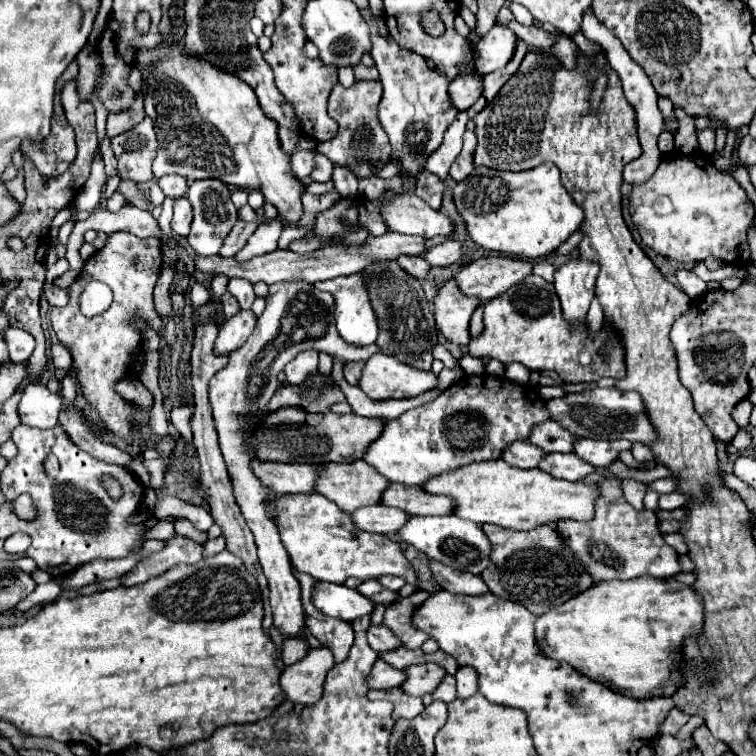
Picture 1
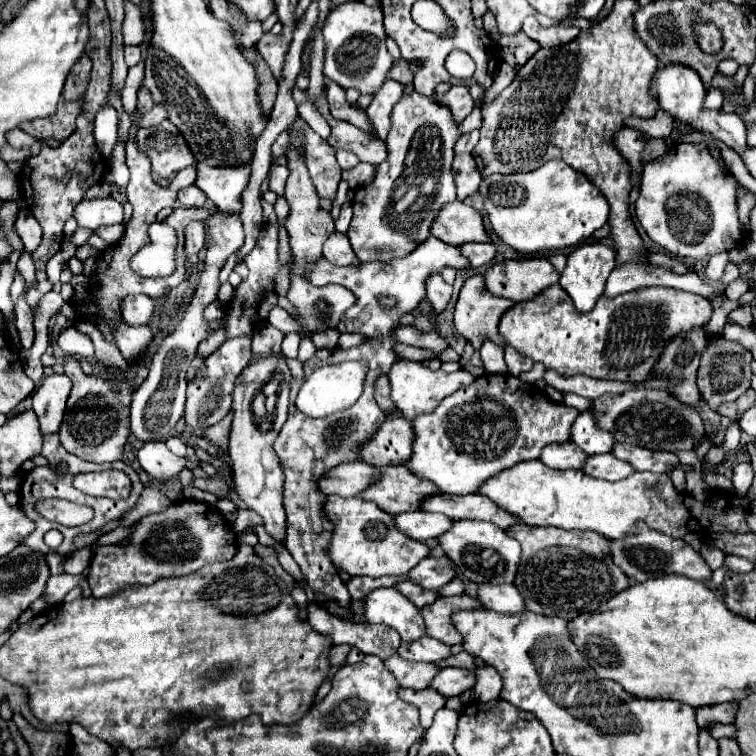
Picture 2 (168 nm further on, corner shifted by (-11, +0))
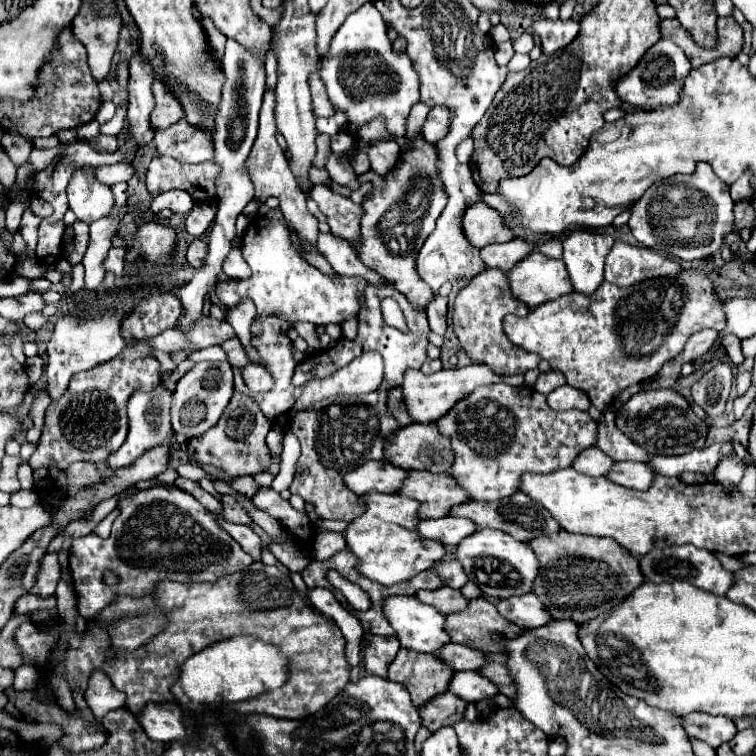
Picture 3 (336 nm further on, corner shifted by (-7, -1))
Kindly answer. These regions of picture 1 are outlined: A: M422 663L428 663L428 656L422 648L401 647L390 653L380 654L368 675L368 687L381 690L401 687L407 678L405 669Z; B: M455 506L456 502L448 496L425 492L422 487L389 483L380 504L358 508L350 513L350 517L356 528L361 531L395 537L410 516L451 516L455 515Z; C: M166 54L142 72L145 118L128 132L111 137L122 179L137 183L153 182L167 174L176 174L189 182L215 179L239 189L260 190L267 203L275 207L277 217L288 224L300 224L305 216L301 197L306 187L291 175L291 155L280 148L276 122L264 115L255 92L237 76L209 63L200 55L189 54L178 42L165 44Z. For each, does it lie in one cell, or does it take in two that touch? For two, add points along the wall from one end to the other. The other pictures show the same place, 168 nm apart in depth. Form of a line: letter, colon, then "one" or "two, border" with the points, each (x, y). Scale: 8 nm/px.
A: two, border (379, 658), (382, 658), (394, 667), (404, 669)
B: two, border (381, 503), (400, 507), (410, 515)
C: two, border (146, 116), (151, 120), (157, 141), (157, 149), (152, 161), (154, 179)

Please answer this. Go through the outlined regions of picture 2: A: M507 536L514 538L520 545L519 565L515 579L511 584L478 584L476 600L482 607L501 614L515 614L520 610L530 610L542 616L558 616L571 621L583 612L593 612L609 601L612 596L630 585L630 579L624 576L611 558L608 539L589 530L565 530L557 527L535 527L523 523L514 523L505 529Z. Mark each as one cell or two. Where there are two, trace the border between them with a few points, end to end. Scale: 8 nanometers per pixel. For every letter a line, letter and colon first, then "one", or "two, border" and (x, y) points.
A: two, border (512, 582), (523, 598), (523, 604), (526, 608)

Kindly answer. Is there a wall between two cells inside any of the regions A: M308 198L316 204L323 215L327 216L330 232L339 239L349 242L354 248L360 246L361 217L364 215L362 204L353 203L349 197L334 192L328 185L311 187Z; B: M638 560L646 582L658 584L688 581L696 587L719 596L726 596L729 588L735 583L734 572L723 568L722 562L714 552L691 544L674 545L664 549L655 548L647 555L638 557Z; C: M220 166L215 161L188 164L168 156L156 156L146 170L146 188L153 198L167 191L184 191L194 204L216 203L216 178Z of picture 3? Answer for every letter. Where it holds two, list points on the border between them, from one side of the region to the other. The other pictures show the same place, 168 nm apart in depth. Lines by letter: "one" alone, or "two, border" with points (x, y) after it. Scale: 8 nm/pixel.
A: one
B: one
C: one

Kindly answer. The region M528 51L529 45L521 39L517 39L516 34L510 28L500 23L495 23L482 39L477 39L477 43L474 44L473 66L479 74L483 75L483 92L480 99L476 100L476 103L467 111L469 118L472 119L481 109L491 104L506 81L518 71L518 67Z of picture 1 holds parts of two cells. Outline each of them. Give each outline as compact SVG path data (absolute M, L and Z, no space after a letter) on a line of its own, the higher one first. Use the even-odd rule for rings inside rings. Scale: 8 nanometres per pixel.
M495 23L482 39L474 44L473 66L481 75L499 71L510 62L517 37L510 28Z
M517 39L516 48L510 62L508 62L504 68L500 68L499 71L483 75L483 92L480 95L480 99L476 100L476 103L467 111L469 118L472 119L476 113L481 111L481 109L486 108L488 104L491 104L492 100L495 99L496 94L498 94L499 90L506 84L506 81L518 71L520 63L528 51L529 45L521 39Z

